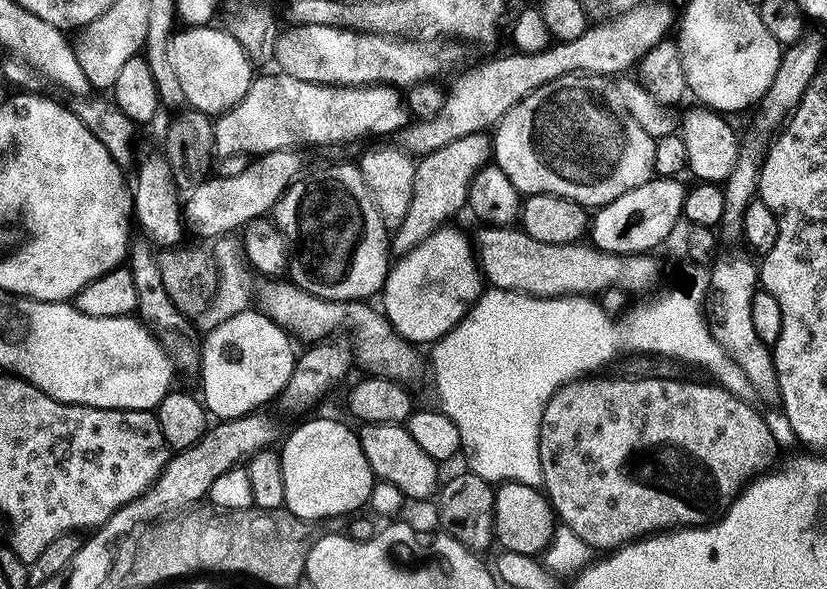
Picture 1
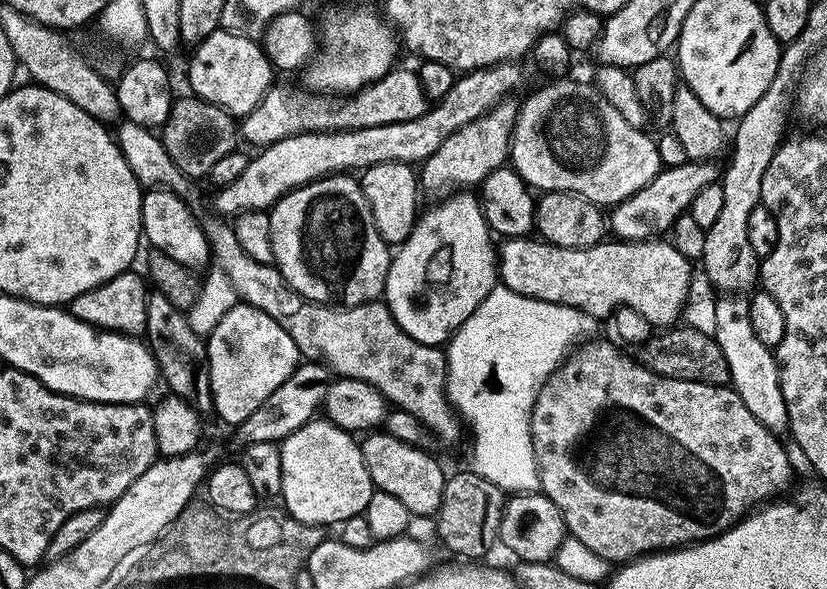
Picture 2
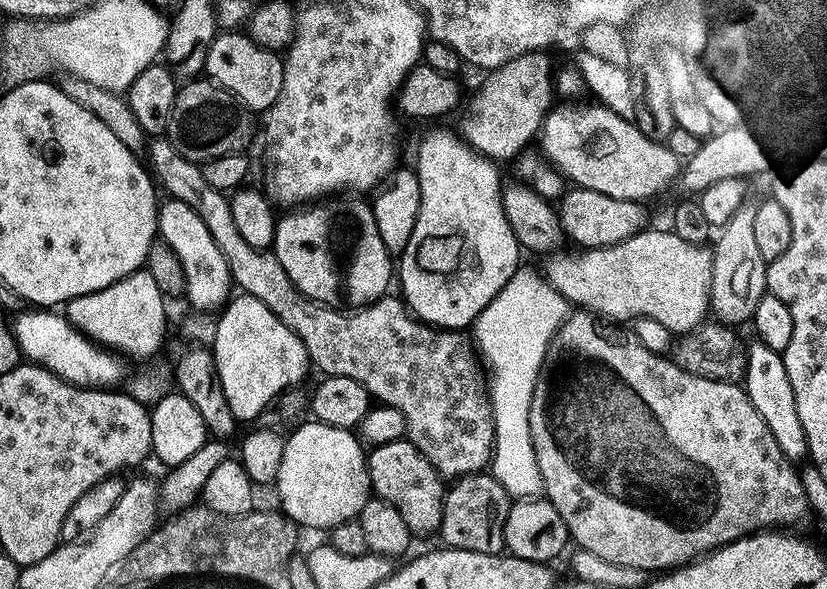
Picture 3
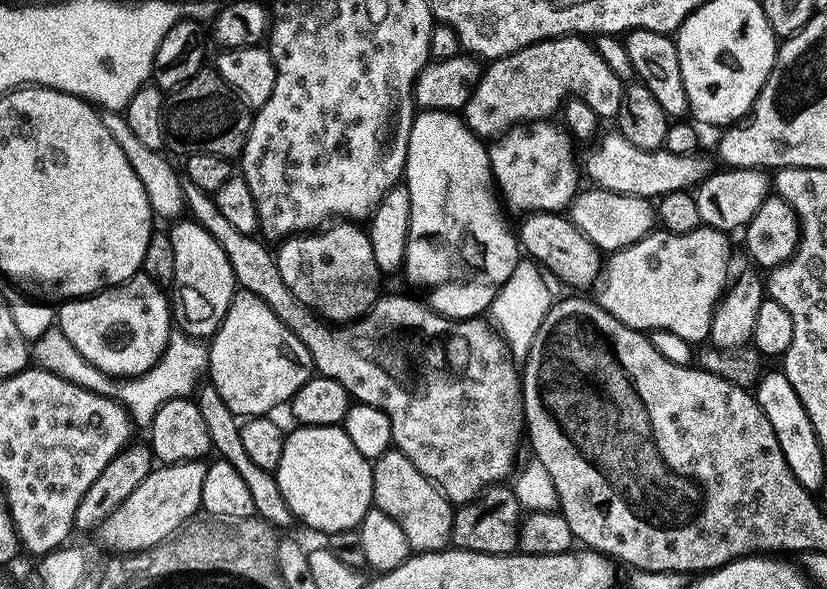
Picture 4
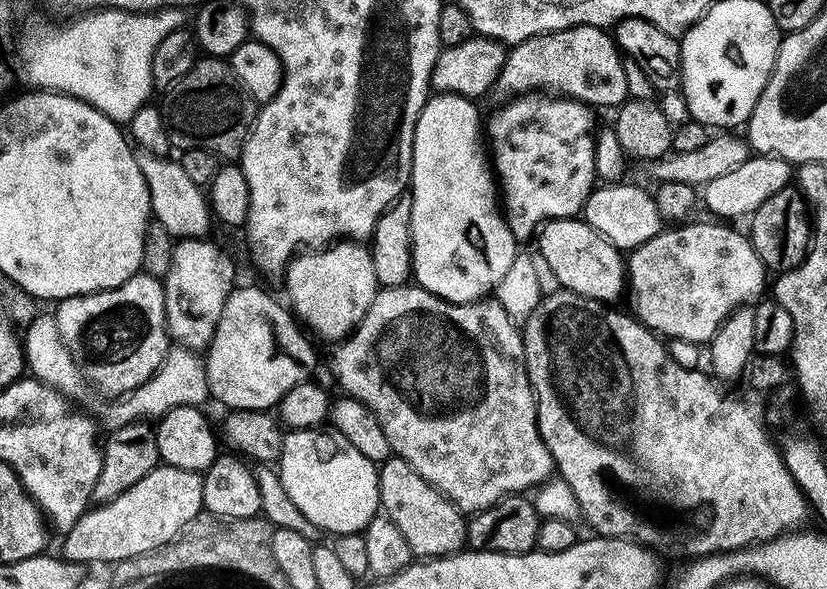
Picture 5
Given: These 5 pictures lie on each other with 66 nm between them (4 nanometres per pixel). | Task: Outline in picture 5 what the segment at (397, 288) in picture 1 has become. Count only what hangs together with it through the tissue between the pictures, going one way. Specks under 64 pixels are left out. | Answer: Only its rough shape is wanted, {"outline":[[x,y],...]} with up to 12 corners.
{"outline":[[429,95],[412,139],[410,268],[483,300],[518,241],[482,116]]}

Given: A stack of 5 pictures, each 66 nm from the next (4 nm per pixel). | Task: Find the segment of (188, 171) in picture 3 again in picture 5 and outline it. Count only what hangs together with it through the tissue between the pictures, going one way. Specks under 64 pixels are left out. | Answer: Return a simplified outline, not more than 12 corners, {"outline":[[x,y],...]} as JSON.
{"outline":[[384,286],[340,384],[464,515],[545,483],[499,300]]}

